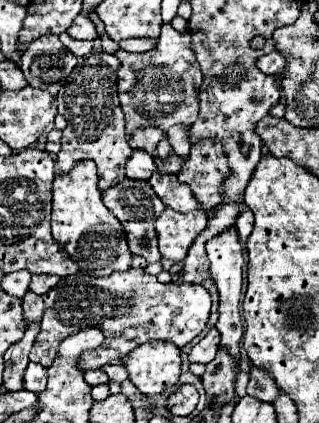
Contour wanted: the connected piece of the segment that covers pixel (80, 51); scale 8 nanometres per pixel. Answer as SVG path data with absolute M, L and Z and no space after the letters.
M63 32L60 35L60 41L66 45L66 49L70 49L78 59L82 59L84 55L88 55L92 49L94 49L94 43L92 41L76 41L72 39L67 32Z

